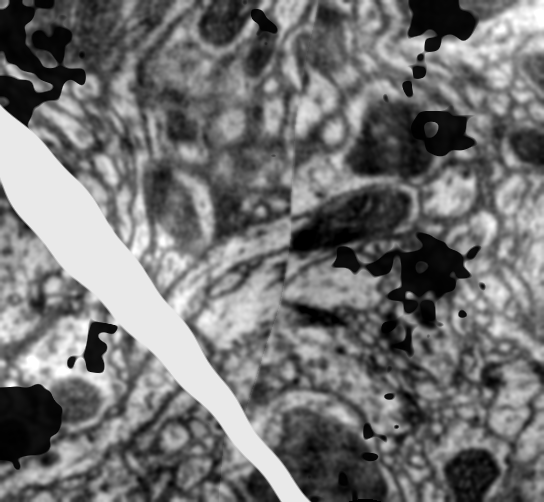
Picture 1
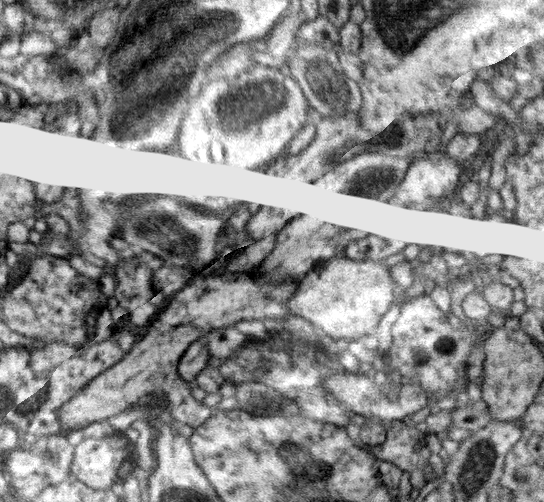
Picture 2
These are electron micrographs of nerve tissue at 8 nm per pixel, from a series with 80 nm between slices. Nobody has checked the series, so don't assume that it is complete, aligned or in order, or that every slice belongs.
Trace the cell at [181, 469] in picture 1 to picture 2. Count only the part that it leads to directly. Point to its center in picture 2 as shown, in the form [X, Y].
[218, 301]

